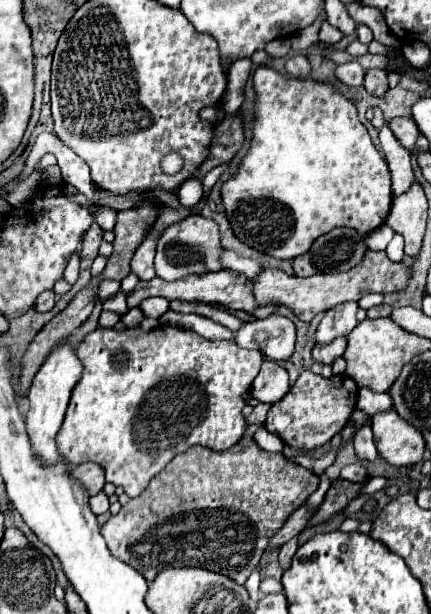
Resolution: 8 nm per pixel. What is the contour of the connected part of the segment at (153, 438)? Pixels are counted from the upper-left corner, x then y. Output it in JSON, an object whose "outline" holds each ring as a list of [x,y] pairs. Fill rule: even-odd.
{"outline":[[[161,325],[153,331],[97,327],[77,345],[77,357],[83,365],[83,375],[73,389],[63,427],[57,433],[59,455],[71,465],[87,461],[101,465],[107,481],[115,487],[123,487],[129,497],[143,493],[151,477],[163,471],[177,453],[191,445],[227,451],[241,439],[245,433],[245,417],[241,415],[245,401],[241,395],[249,391],[263,363],[259,351],[241,349],[233,341],[209,341],[195,331],[169,325]]]}

